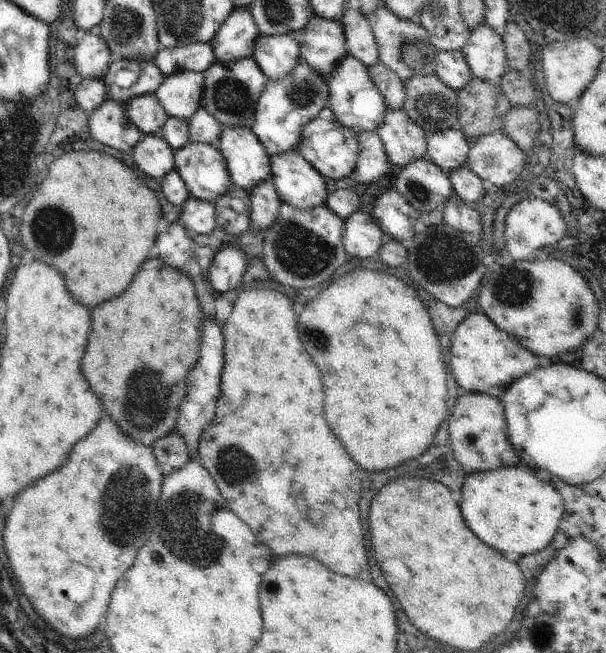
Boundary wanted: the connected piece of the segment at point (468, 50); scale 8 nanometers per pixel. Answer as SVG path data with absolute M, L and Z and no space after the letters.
M488 24L472 29L460 51L473 76L480 80L498 85L508 70L503 38Z

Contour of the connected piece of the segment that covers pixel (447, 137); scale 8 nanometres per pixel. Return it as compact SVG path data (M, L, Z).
M457 126L427 135L427 156L436 166L451 173L466 165L470 140Z

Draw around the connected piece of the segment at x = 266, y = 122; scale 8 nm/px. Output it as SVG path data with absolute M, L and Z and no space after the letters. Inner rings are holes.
M300 59L296 68L286 78L268 80L258 99L256 114L250 127L264 145L269 157L297 150L302 130L327 106L328 100L328 80L324 80L320 72L316 72L308 62Z

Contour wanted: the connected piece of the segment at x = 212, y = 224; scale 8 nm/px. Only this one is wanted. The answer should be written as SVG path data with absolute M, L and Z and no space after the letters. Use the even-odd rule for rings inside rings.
M191 196L181 207L179 220L186 228L194 234L212 234L217 226L214 201L198 200Z

